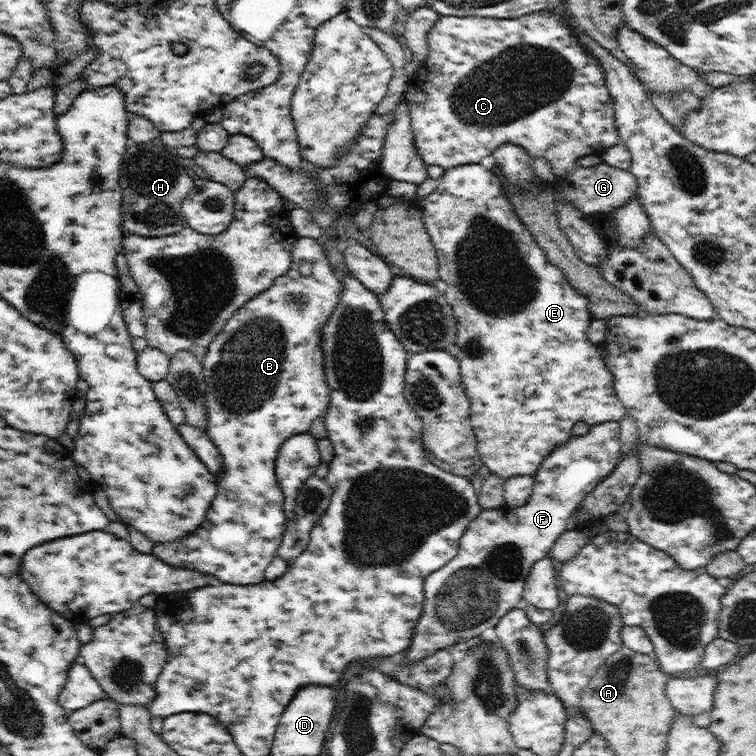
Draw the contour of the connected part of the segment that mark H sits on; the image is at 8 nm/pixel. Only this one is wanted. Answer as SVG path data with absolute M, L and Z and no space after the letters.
M152 141L131 143L127 147L120 172L120 186L123 190L121 207L127 235L168 236L187 226L181 204L192 190L193 176L188 174L182 155Z

